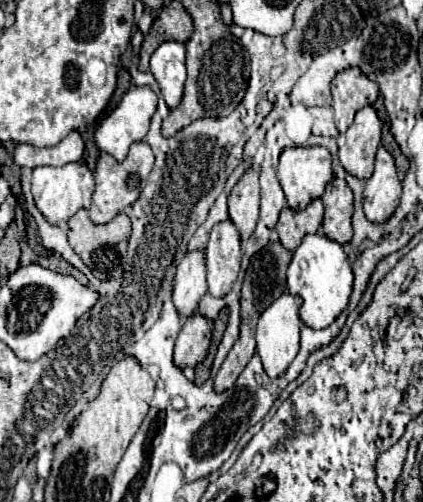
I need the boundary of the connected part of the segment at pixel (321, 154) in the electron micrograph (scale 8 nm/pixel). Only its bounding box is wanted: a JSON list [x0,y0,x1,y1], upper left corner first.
[278,146,332,212]

